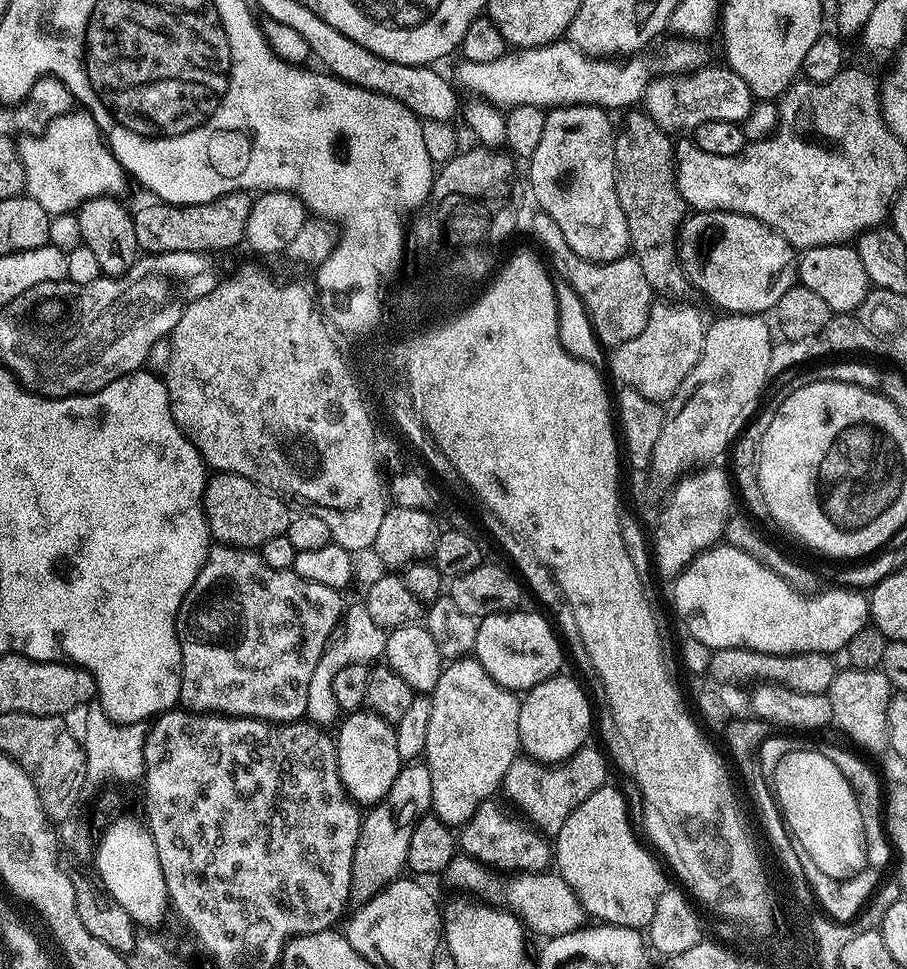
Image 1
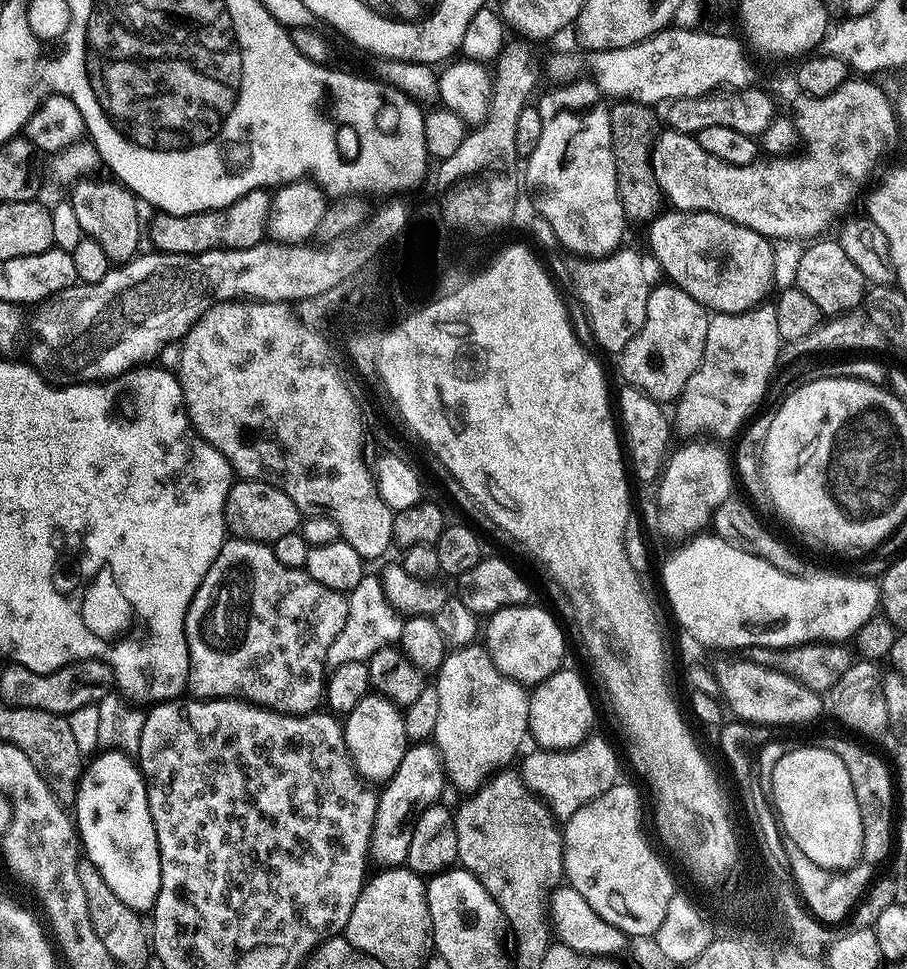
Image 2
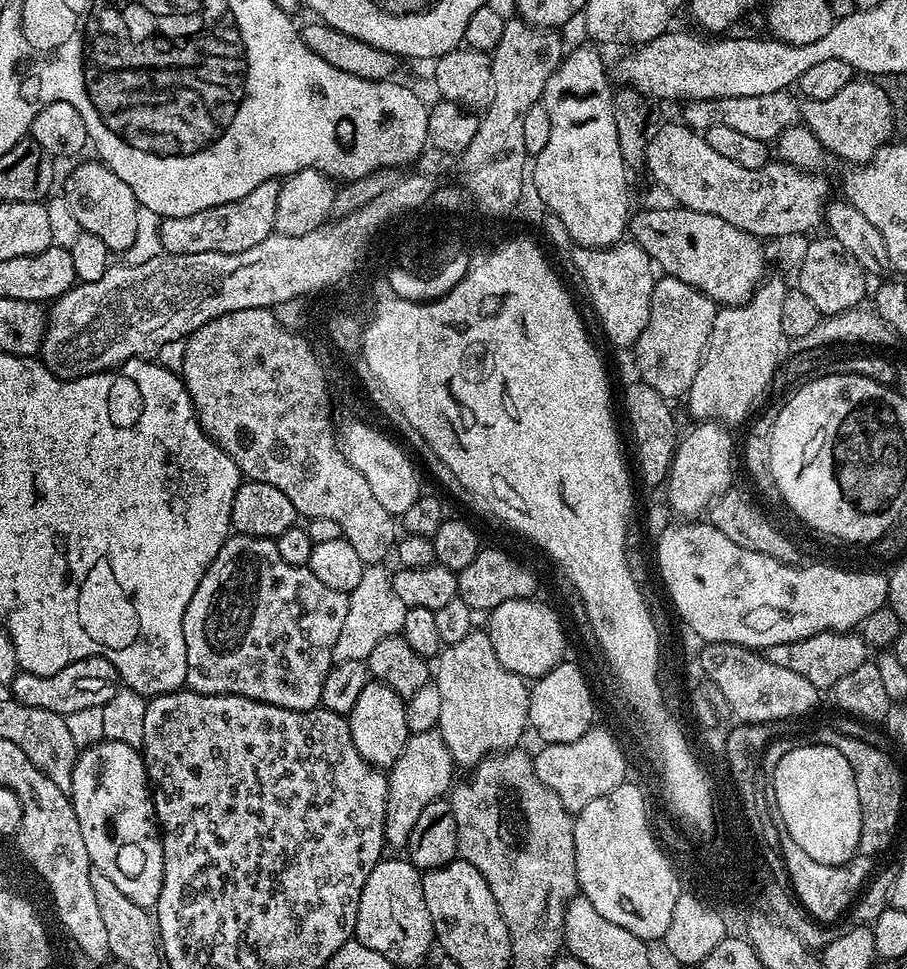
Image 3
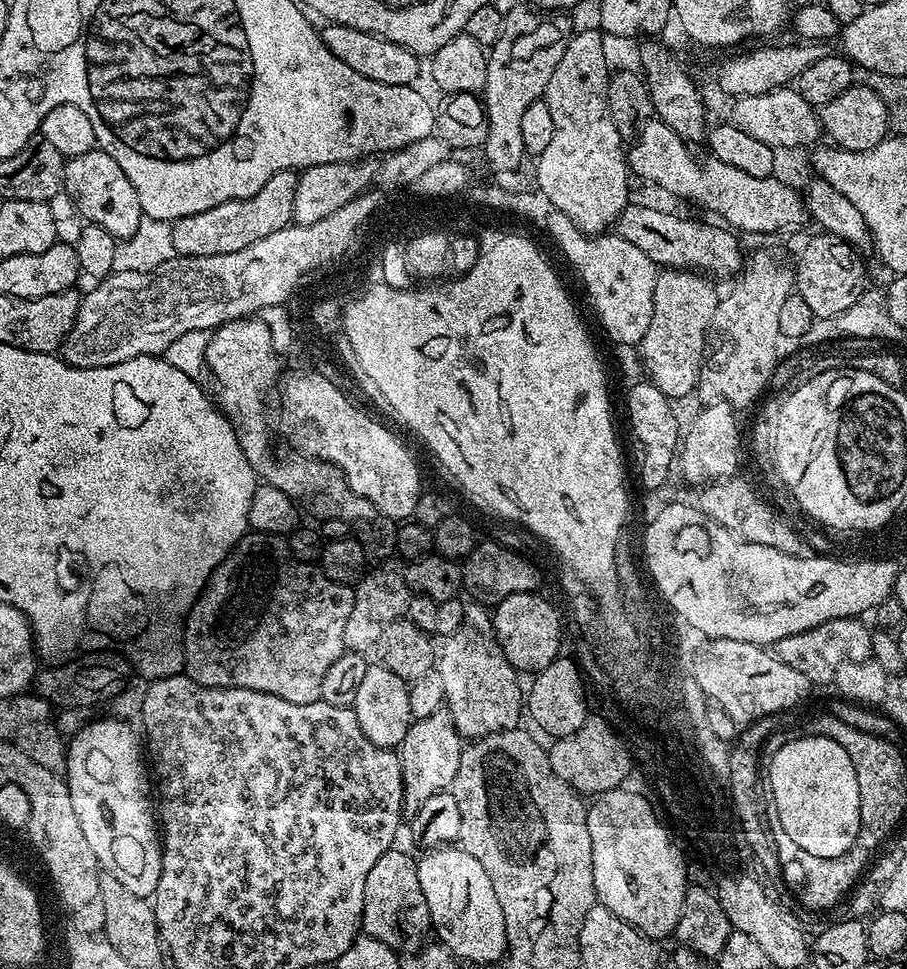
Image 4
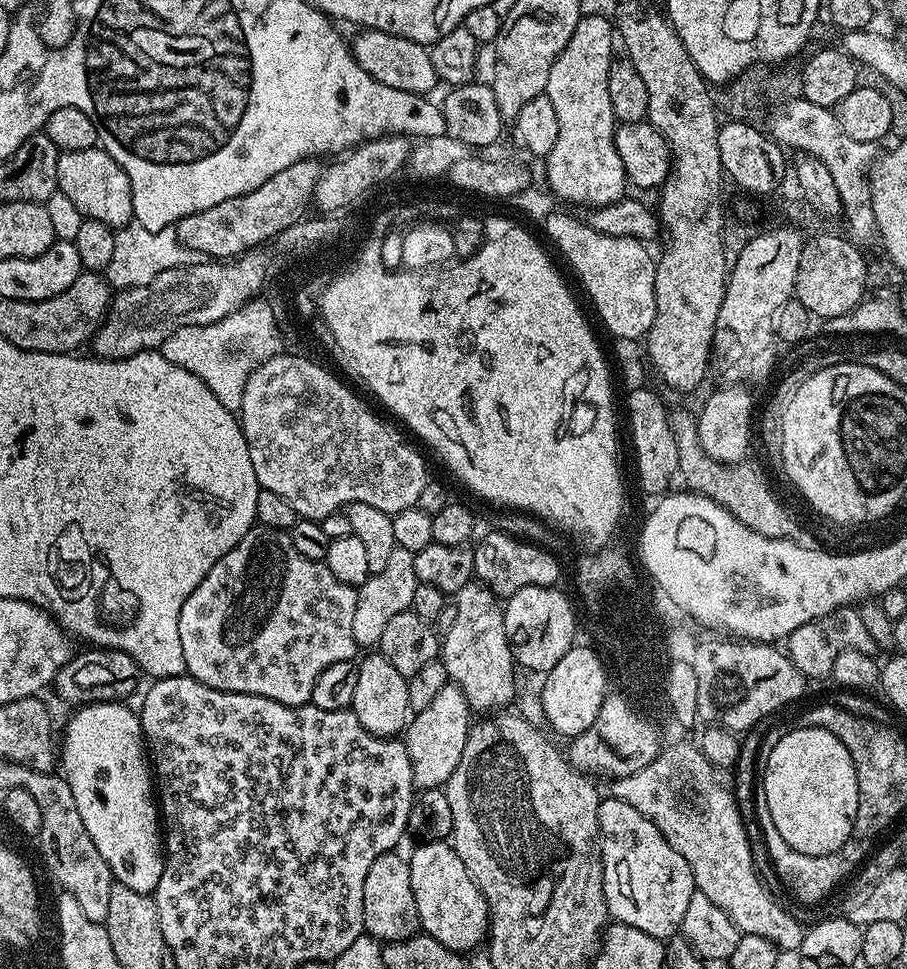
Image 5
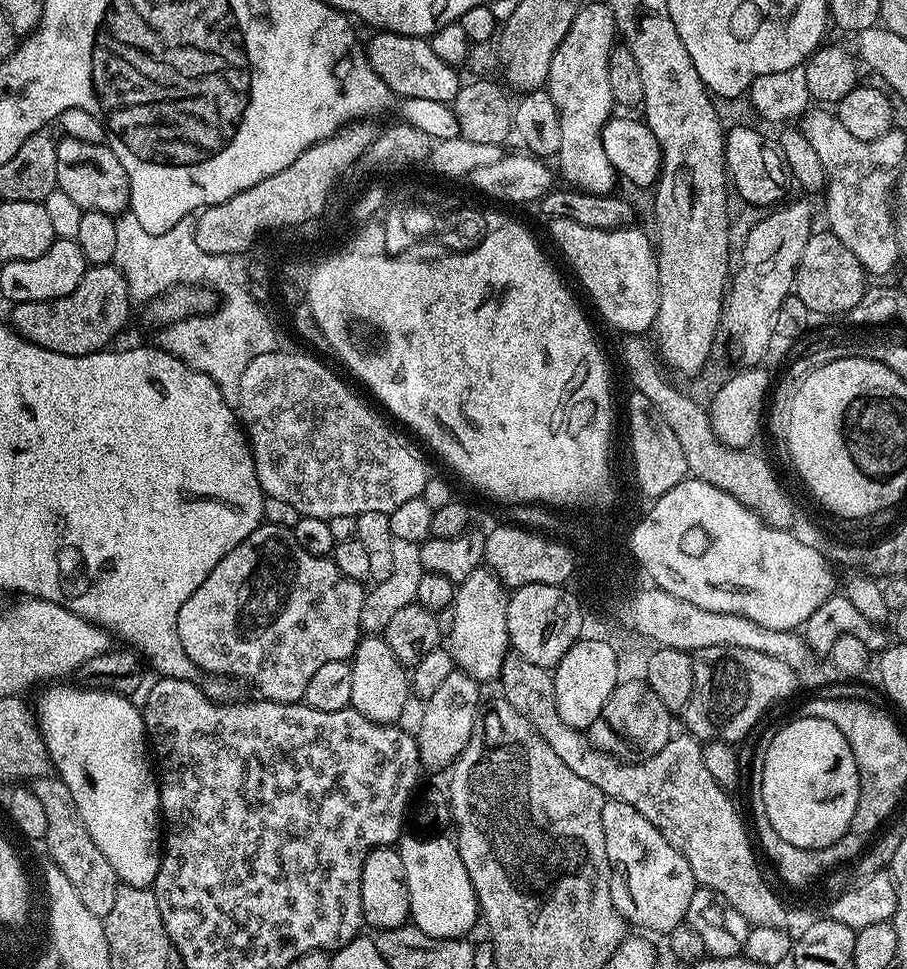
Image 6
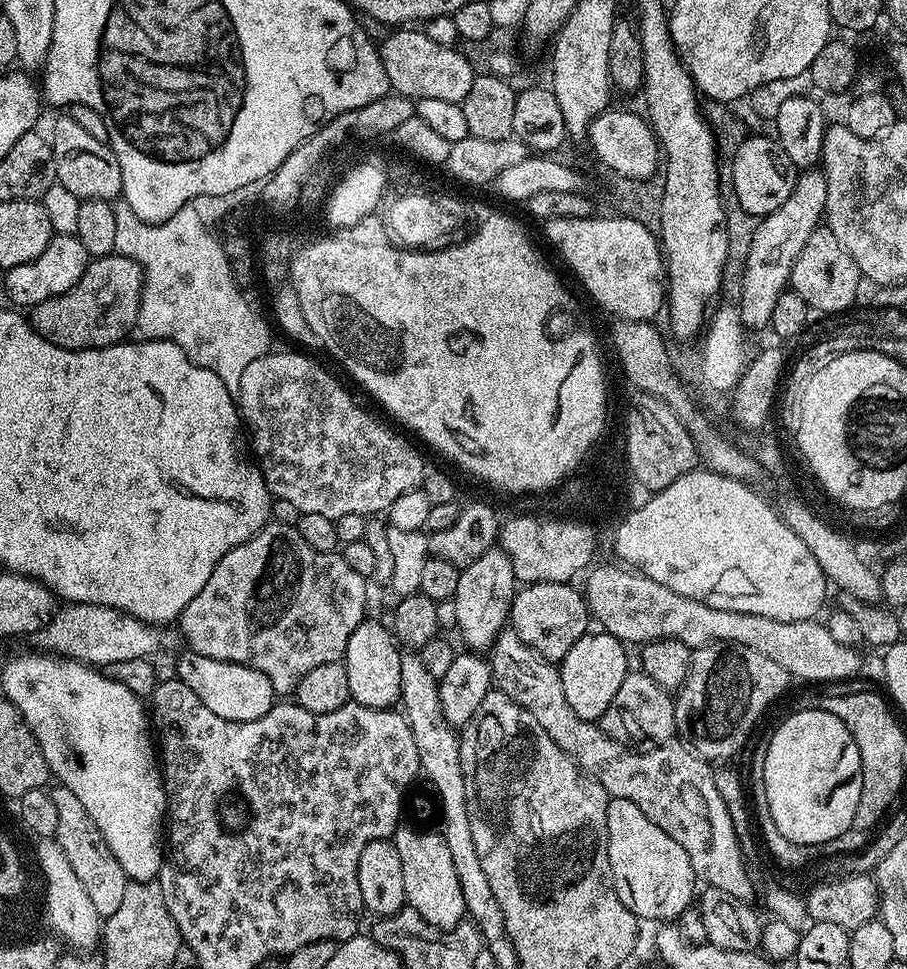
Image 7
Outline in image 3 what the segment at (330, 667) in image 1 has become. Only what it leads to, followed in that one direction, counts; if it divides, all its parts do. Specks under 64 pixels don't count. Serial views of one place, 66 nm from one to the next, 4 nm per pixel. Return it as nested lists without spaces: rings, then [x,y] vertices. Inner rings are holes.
[[[380,562],[369,563],[364,569],[358,586],[354,586],[354,590],[348,593],[346,622],[338,633],[338,642],[334,642],[333,661],[367,661],[370,650],[374,650],[374,646],[378,646],[382,638],[403,633],[409,608],[402,602],[402,598],[398,598],[398,594],[394,594],[392,572],[384,569],[384,566]]]

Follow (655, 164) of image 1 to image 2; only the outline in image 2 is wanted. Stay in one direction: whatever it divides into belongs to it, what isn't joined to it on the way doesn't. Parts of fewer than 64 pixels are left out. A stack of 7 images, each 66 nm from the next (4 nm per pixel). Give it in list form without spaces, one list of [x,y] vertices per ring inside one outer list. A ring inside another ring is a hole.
[[[617,99],[610,108],[612,127],[612,149],[616,163],[618,194],[624,207],[624,215],[629,221],[645,220],[651,222],[660,215],[666,204],[652,161],[658,129],[662,120],[656,117],[657,109],[651,104],[639,104],[637,100]]]

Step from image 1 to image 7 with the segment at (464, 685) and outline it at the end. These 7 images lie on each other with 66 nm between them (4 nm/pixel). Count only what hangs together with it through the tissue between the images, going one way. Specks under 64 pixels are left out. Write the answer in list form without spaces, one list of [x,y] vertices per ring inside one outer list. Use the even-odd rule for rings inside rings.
[[[493,546],[470,566],[460,569],[455,602],[458,606],[456,628],[469,649],[484,654],[491,649],[499,632],[504,631],[512,615],[512,603],[518,591],[518,581],[510,558],[498,546]]]

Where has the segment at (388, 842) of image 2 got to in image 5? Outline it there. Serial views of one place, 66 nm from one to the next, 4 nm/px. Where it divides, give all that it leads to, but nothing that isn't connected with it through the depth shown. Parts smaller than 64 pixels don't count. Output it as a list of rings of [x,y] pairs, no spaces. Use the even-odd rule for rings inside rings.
[[[449,682],[426,706],[426,710],[415,713],[409,719],[408,727],[402,739],[410,754],[412,767],[412,783],[417,789],[444,788],[450,774],[458,770],[458,762],[462,762],[462,750],[466,750],[466,738],[470,727],[470,709],[466,694],[462,694],[459,684]]]

